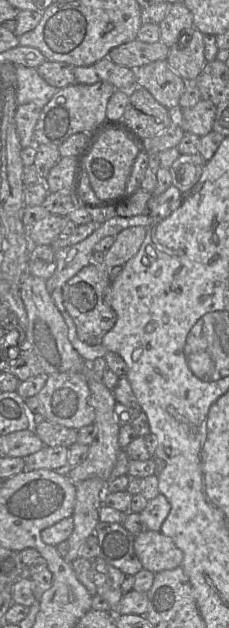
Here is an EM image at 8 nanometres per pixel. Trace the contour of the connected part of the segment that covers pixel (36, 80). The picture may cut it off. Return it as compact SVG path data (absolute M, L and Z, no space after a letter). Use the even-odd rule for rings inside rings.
M16 65L16 99L19 105L33 102L44 107L58 88L47 83L36 68Z

